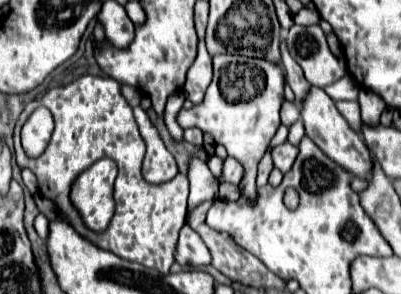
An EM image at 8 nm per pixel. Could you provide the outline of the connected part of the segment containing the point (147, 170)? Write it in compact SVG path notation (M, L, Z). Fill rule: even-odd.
M140 106L134 108L134 116L138 122L140 134L146 142L146 148L148 148L144 164L142 164L142 178L150 184L162 184L162 182L171 180L178 173L173 155L166 150L158 130L152 126L150 118L146 116L146 112Z

